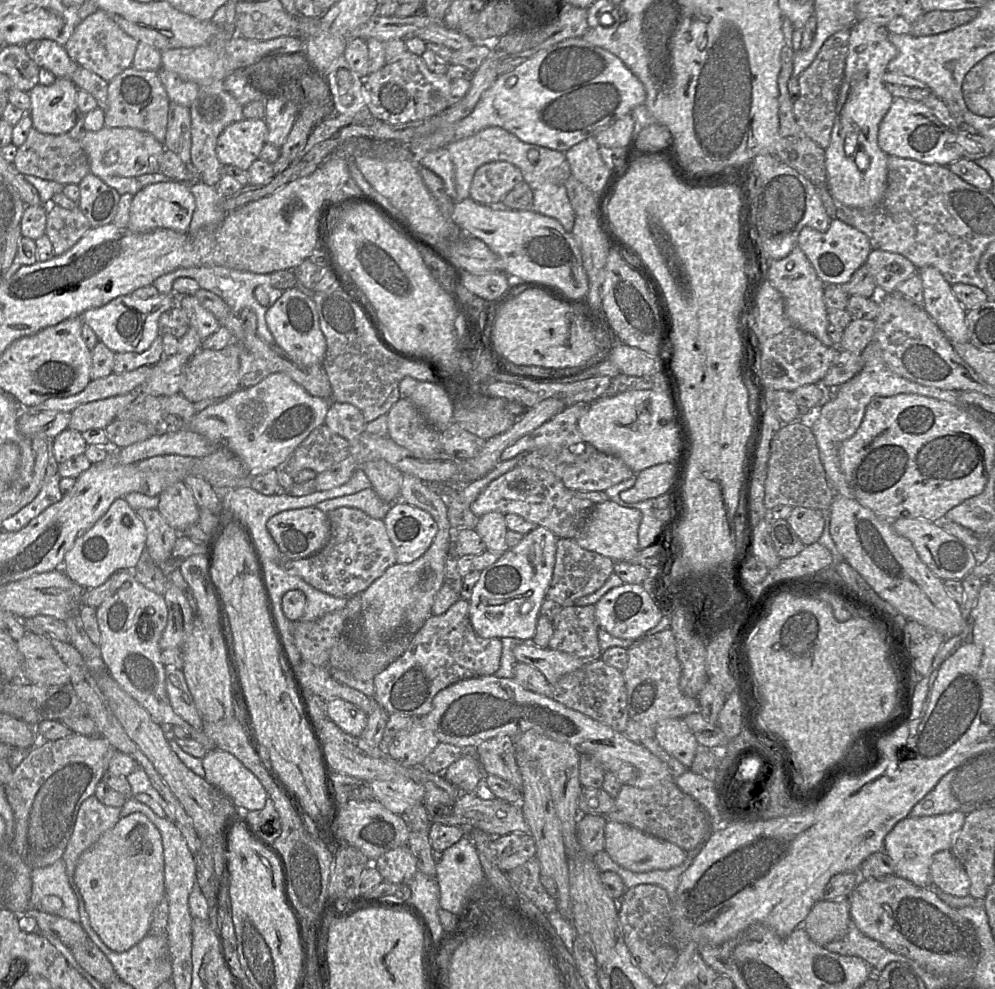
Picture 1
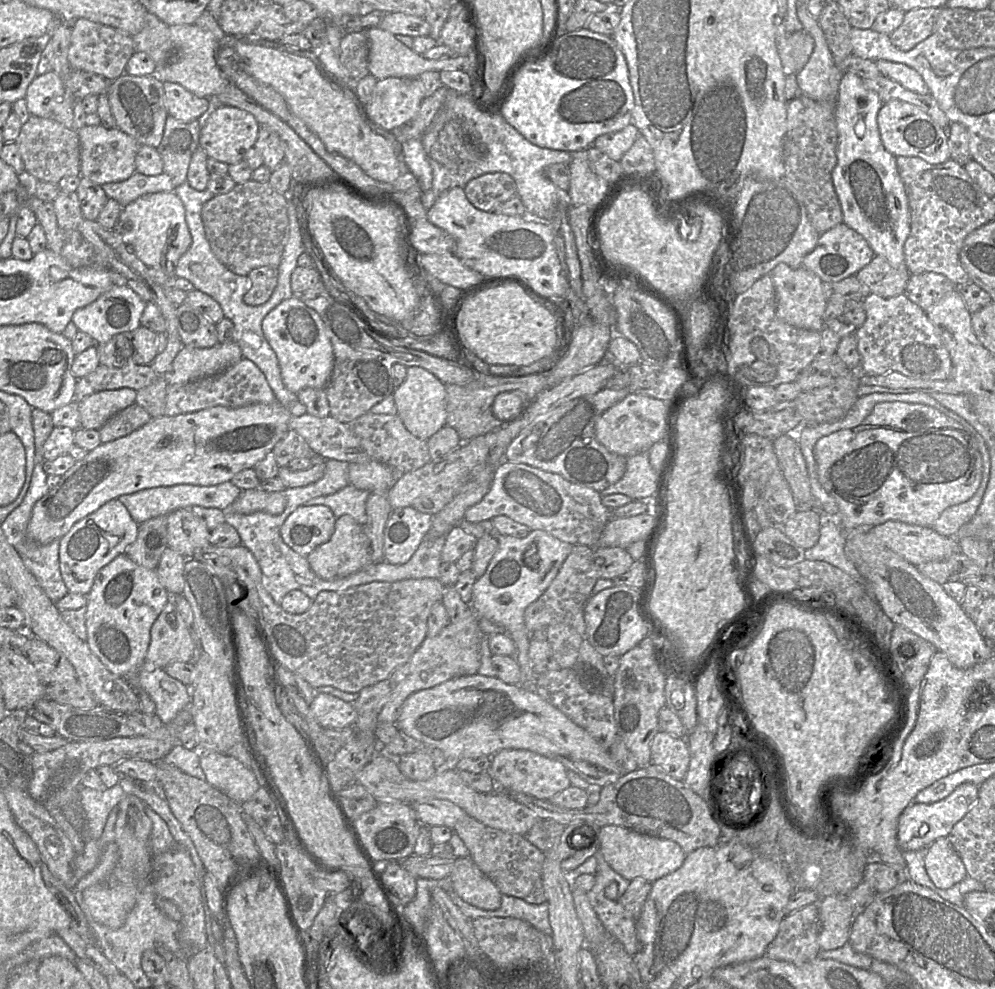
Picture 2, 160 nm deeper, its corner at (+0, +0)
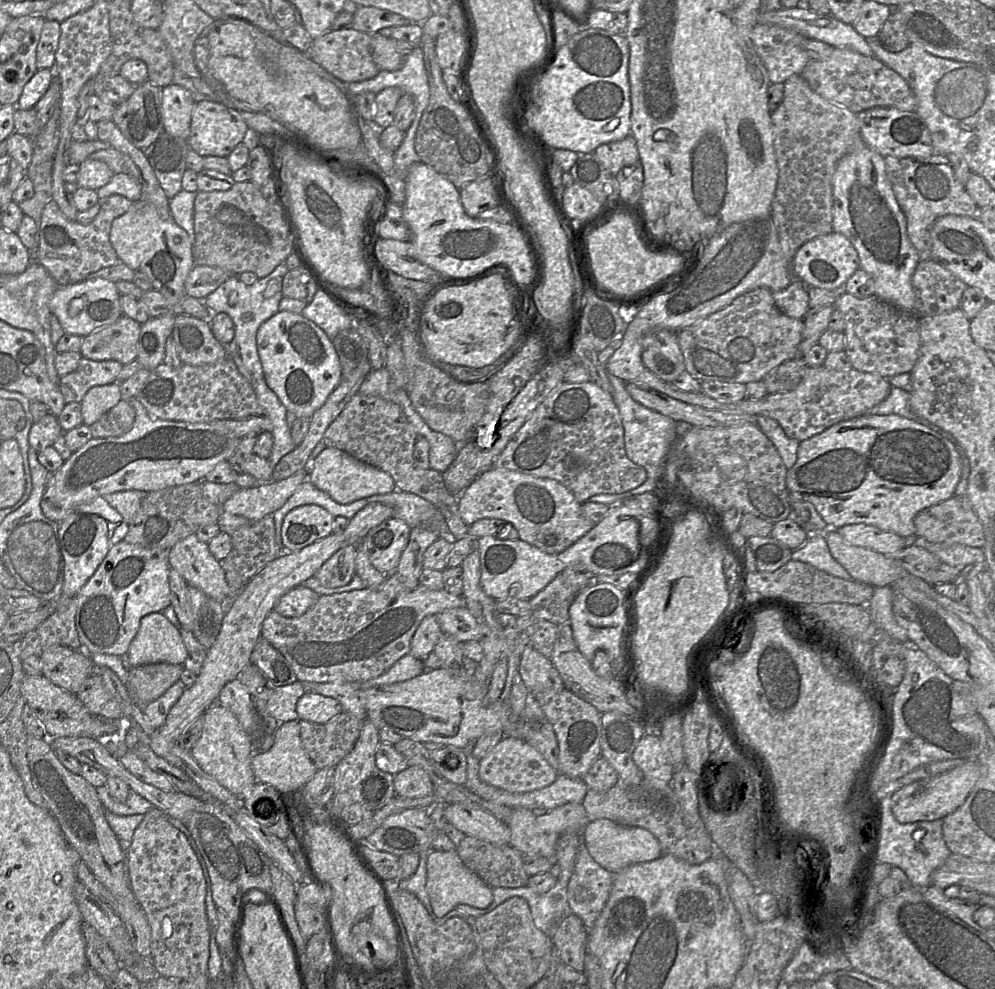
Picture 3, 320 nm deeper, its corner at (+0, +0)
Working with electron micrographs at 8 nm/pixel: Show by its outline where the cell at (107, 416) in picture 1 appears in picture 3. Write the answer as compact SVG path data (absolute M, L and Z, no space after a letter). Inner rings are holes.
M118 382L90 388L81 400L83 423L92 425L122 399Z

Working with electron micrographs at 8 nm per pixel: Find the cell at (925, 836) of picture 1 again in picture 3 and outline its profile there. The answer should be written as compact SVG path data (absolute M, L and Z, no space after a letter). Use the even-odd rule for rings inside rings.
M968 760L968 762L942 775L925 778L905 785L891 796L893 815L898 822L903 824L944 819L965 802L979 779L979 763L976 760Z

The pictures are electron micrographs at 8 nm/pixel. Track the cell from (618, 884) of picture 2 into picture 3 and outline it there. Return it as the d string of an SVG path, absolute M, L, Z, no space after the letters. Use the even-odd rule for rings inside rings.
M581 838L575 867L567 887L567 899L570 913L578 916L586 929L591 929L602 912L613 884L614 875L599 865L589 854Z

